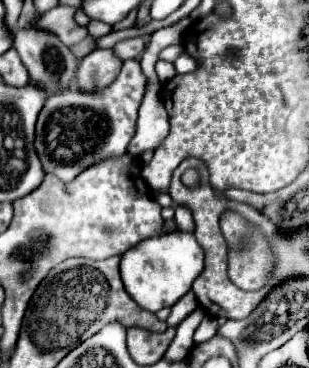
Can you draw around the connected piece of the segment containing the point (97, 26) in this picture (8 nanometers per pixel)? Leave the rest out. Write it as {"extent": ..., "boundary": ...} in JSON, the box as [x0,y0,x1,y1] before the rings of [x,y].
{"extent":[87,20,112,38],"boundary":[[[97,20],[90,21],[87,28],[89,30],[89,35],[95,36],[95,38],[100,38],[112,31],[112,27],[110,27],[108,24]]]}

